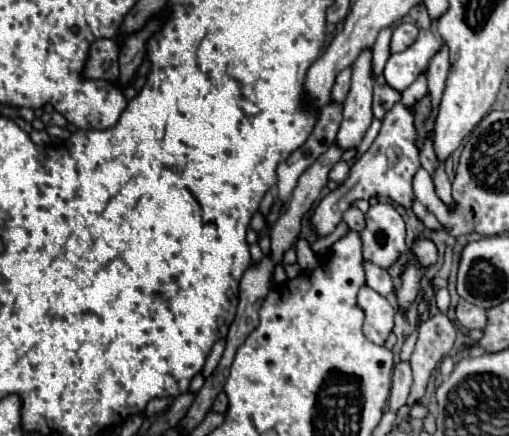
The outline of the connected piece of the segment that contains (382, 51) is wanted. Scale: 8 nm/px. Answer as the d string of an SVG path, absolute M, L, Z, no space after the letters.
M390 27L382 29L378 39L376 39L376 43L374 43L374 47L372 47L372 53L374 53L374 61L372 61L374 75L380 75L384 71L384 65L386 65L386 61L390 57L390 49L388 49L390 37L392 37L392 29Z

